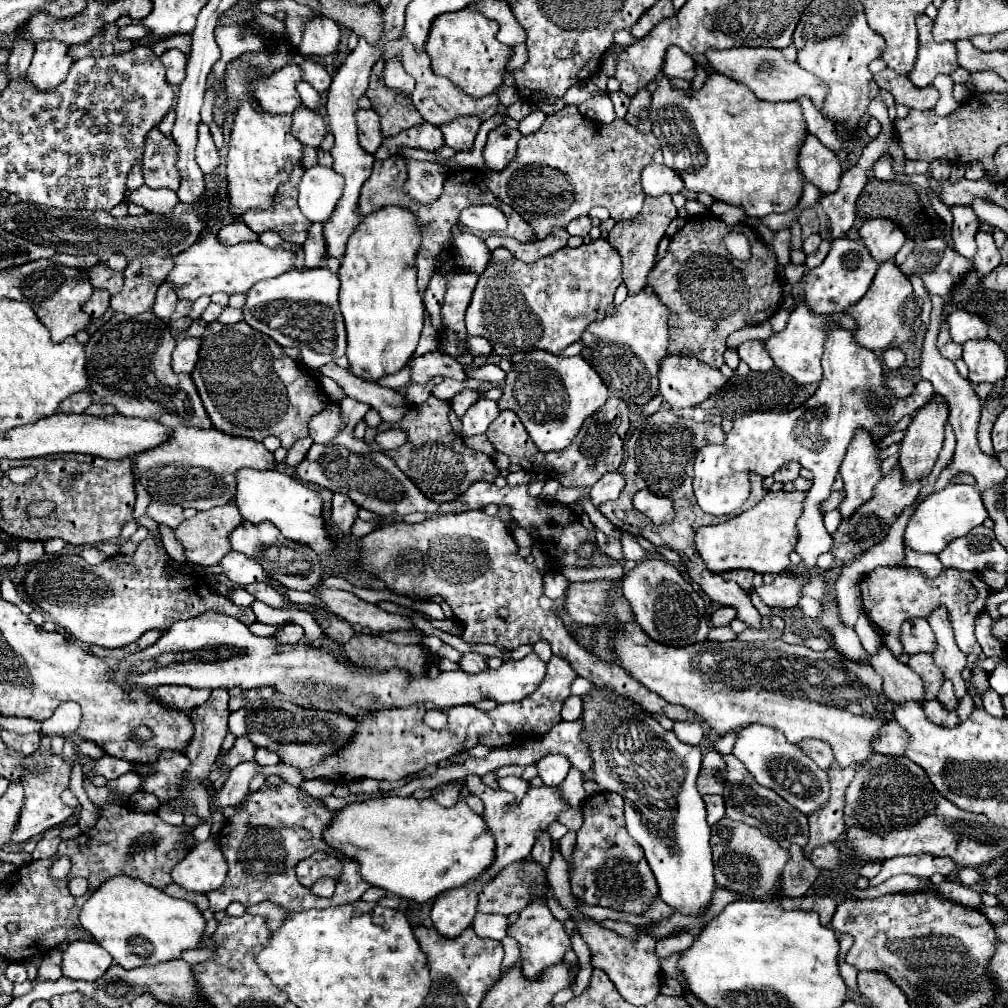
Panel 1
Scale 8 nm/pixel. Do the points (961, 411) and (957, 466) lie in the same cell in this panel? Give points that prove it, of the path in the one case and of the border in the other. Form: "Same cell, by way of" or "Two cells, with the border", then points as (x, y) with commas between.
Same cell, by way of (965, 439)

